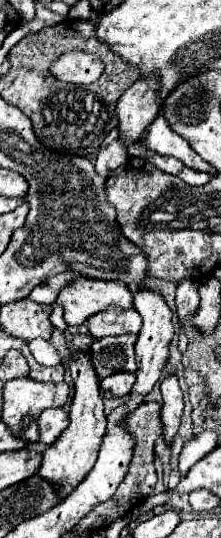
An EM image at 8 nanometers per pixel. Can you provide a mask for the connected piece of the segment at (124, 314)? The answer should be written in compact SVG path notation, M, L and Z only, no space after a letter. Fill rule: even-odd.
M108 308L88 318L86 326L94 338L104 338L104 336L116 336L116 334L138 334L142 328L142 320L136 310Z

